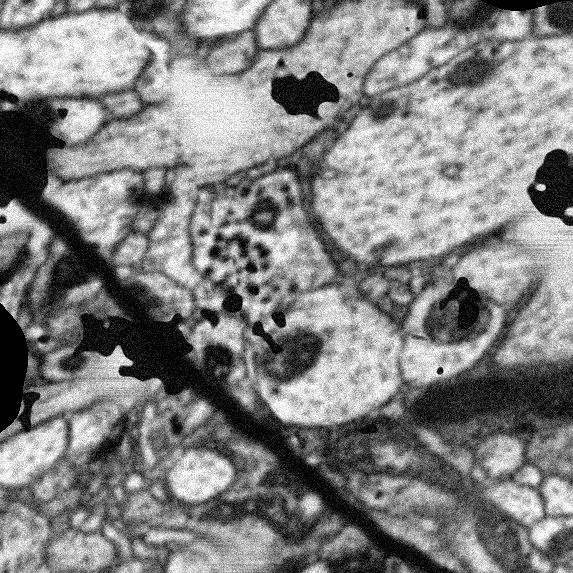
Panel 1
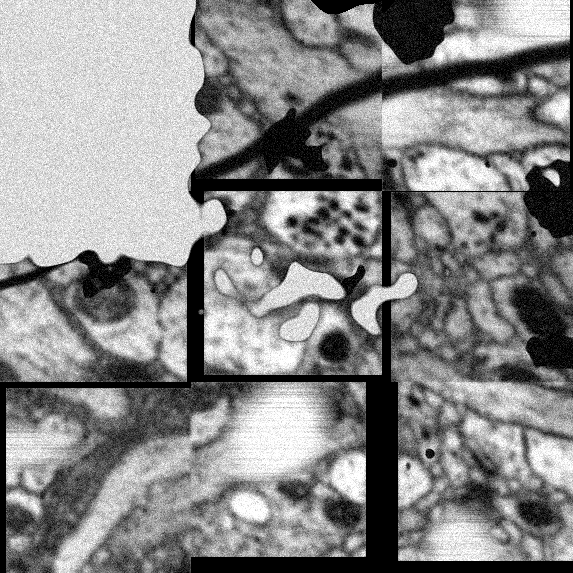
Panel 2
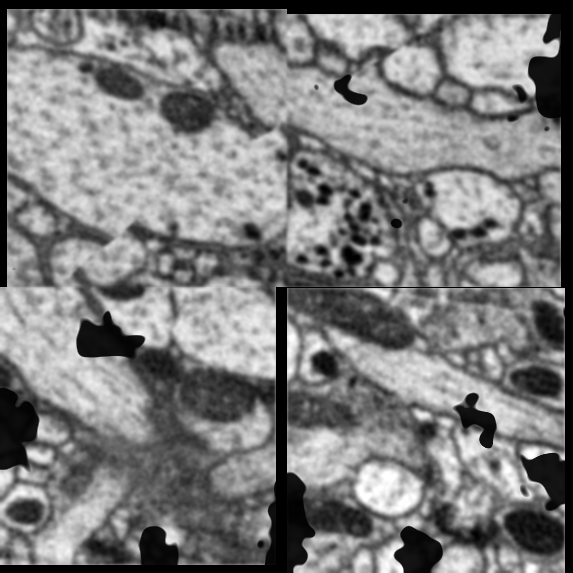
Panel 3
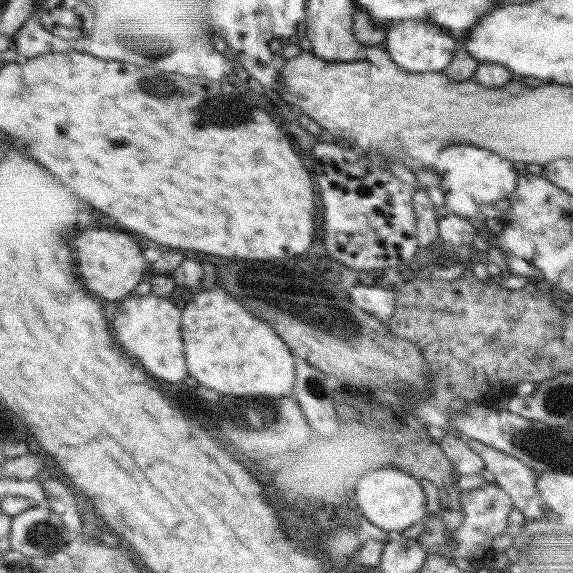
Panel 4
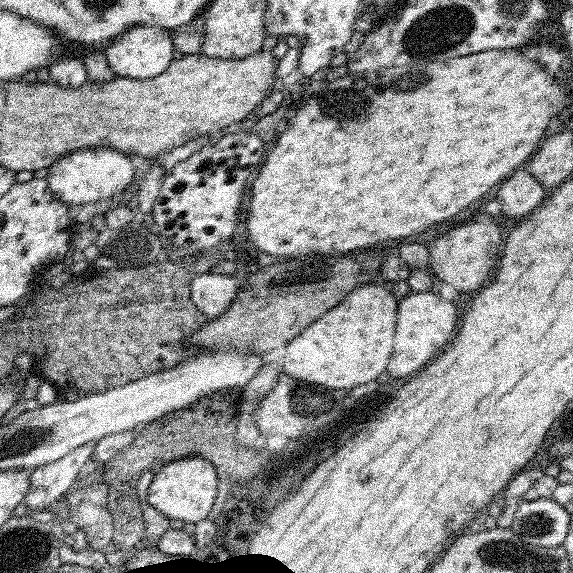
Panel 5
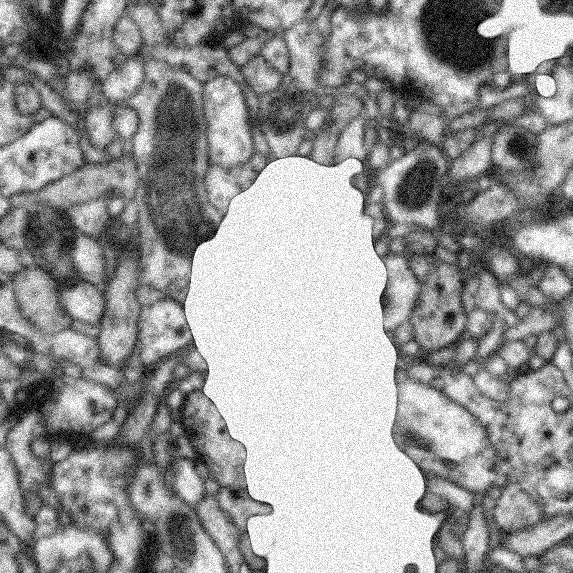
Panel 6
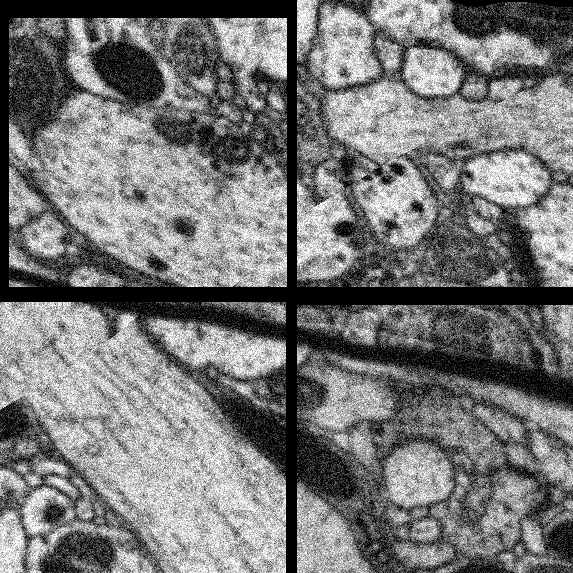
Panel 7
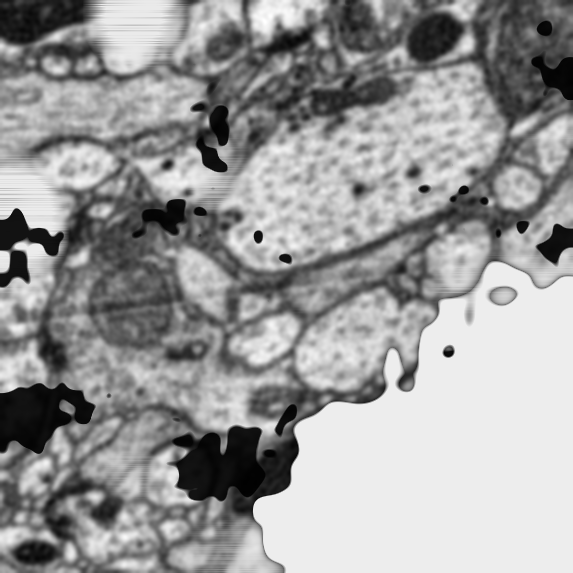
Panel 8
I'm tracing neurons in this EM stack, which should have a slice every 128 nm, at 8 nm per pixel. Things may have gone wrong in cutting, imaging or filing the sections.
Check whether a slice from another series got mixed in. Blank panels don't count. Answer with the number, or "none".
6

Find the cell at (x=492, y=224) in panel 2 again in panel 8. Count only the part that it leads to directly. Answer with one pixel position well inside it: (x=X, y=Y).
(x=73, y=165)

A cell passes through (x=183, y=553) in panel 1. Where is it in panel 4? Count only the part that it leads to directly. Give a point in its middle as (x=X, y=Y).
(x=404, y=558)

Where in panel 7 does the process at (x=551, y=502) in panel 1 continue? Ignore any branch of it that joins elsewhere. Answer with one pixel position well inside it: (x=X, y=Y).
(x=12, y=543)

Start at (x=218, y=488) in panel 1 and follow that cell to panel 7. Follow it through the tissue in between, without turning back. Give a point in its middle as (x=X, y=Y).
(x=417, y=474)

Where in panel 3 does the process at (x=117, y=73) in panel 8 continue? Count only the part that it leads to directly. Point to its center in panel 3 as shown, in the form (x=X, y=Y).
(x=412, y=63)

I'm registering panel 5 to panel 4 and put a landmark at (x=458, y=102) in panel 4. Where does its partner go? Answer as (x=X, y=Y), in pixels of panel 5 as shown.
(x=107, y=111)

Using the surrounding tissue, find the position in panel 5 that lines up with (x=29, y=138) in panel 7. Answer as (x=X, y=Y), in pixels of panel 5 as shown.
(x=536, y=98)

